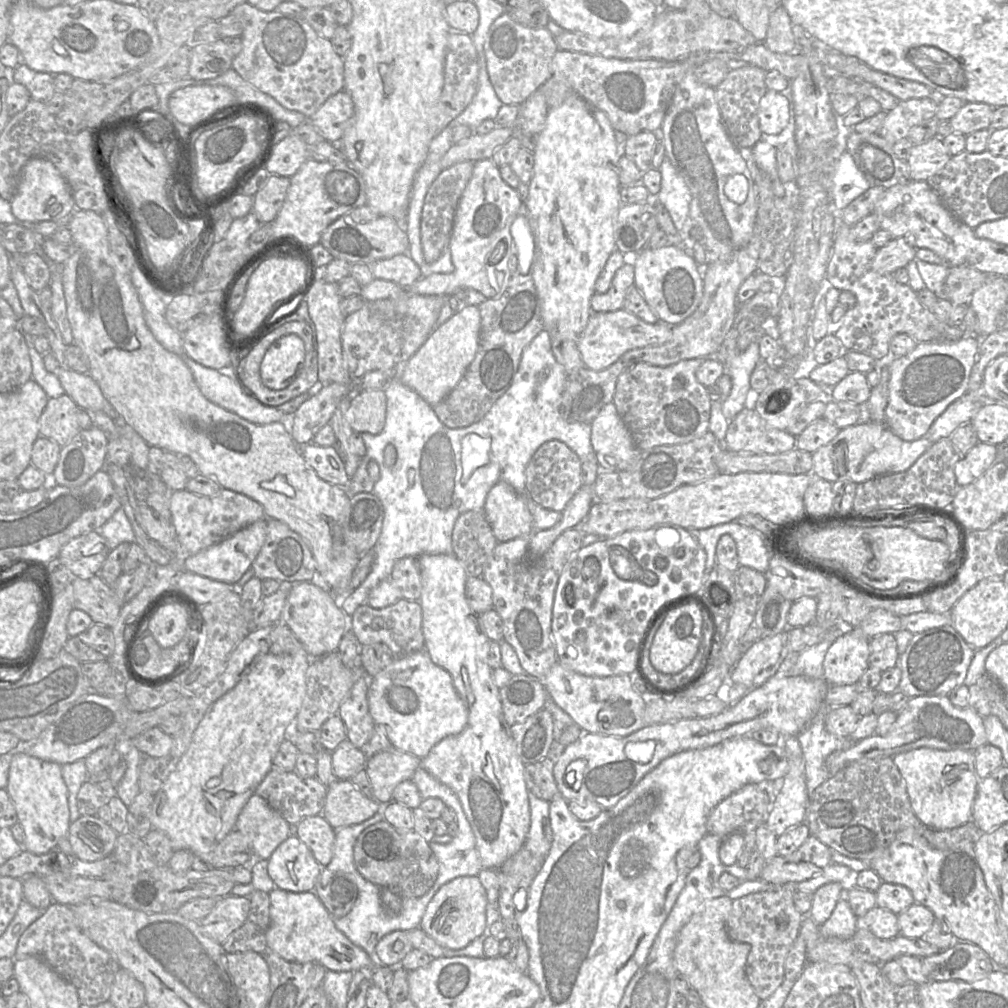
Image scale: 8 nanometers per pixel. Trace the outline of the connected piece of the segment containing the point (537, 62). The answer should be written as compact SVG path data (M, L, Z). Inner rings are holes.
M508 11L491 25L484 44L490 82L503 104L521 105L551 77L551 63L558 46L547 27L528 28L516 21Z

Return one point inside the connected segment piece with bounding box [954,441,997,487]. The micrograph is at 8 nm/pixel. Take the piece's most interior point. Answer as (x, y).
(981, 457)

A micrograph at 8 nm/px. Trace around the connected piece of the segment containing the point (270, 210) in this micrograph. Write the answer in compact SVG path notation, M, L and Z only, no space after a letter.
M270 174L265 185L253 196L252 211L260 223L271 223L275 220L286 198L290 178Z

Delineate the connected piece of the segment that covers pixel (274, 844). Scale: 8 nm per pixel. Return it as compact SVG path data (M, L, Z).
M255 793L239 813L234 829L248 839L255 858L266 860L290 836L290 824Z

